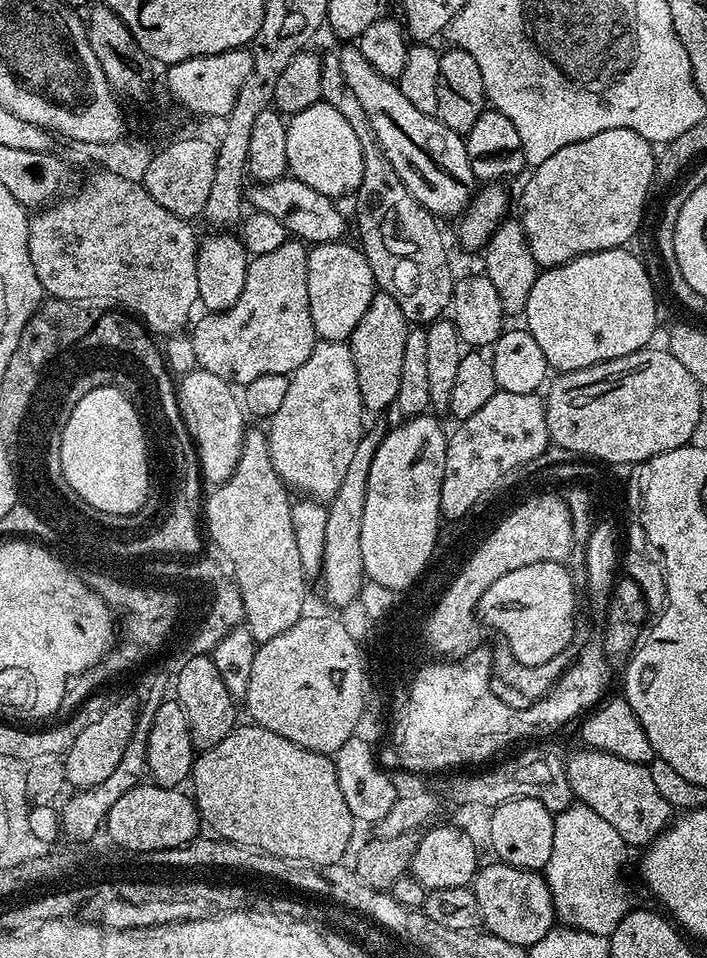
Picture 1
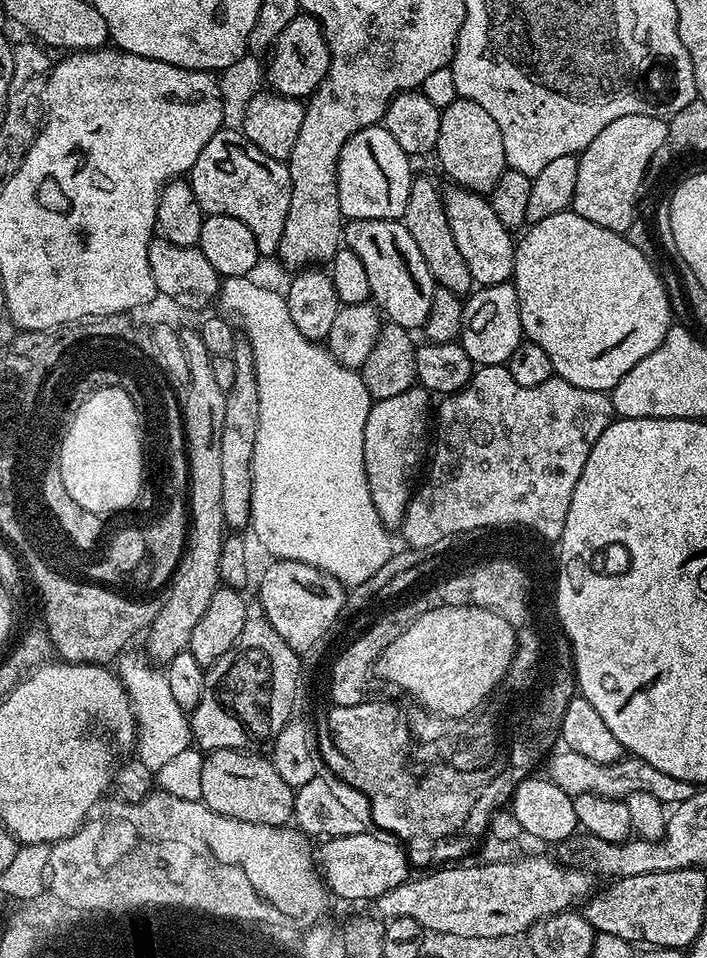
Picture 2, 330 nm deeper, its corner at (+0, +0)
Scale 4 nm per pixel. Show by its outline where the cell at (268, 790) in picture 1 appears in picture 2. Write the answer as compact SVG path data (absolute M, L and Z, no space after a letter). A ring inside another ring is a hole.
M214 750L204 756L201 770L201 796L206 807L220 815L238 818L242 822L287 825L296 807L294 790L282 782L271 759L264 754L238 750Z

